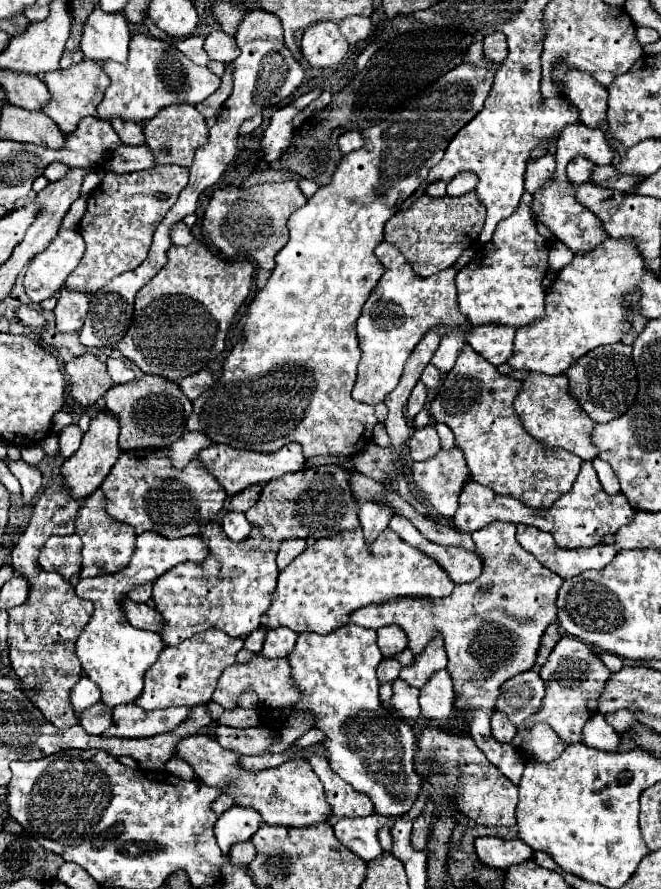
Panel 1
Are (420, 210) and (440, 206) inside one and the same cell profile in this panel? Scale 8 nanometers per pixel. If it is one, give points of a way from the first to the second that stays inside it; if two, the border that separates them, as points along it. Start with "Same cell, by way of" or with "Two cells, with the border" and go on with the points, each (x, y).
Same cell, by way of (430, 207)

